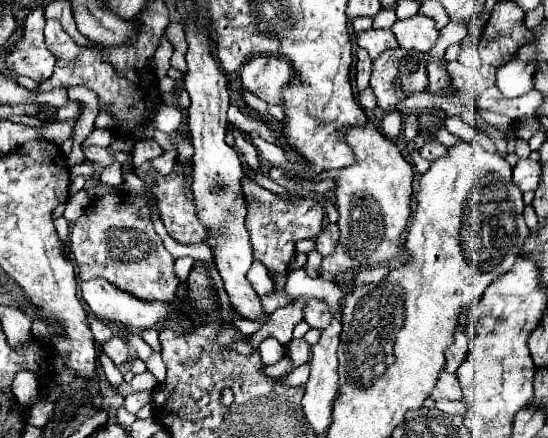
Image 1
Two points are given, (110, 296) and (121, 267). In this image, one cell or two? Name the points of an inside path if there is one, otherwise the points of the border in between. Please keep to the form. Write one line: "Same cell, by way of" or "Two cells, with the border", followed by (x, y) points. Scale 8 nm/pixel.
Two cells, with the border (79, 281), (104, 278), (109, 284), (116, 286), (119, 290), (123, 290), (128, 295), (134, 296), (136, 299), (146, 303), (175, 302)

